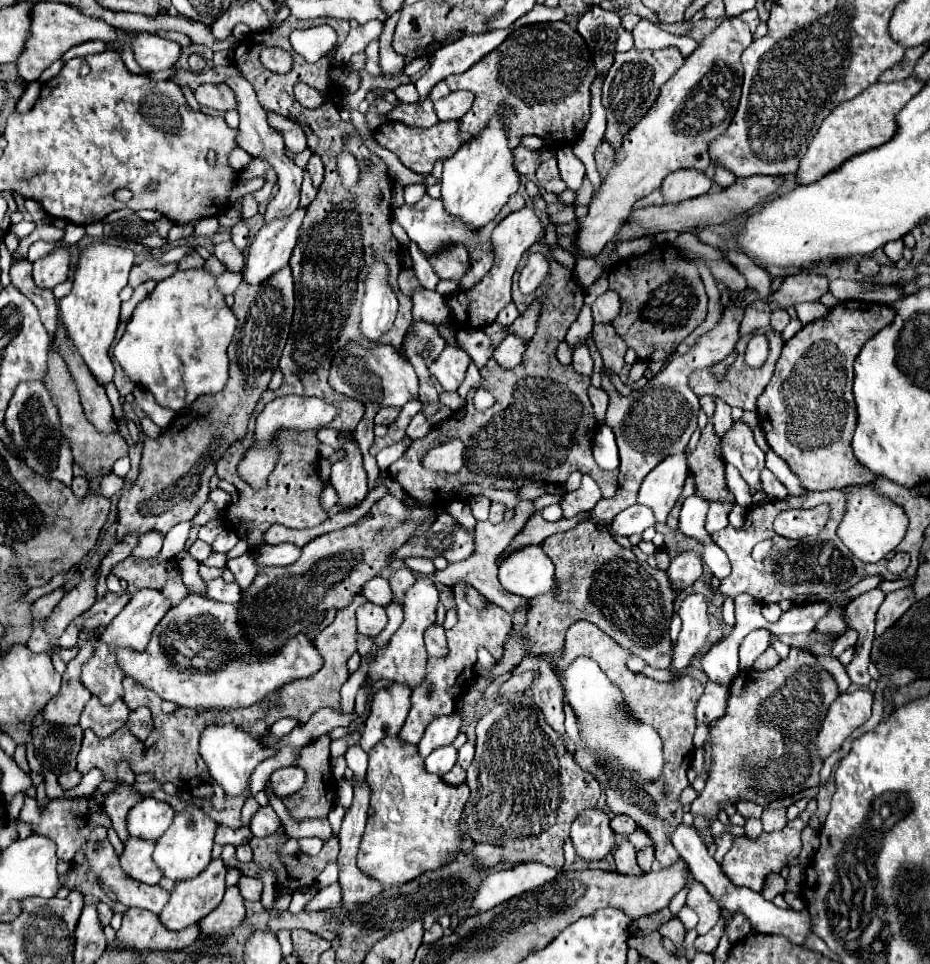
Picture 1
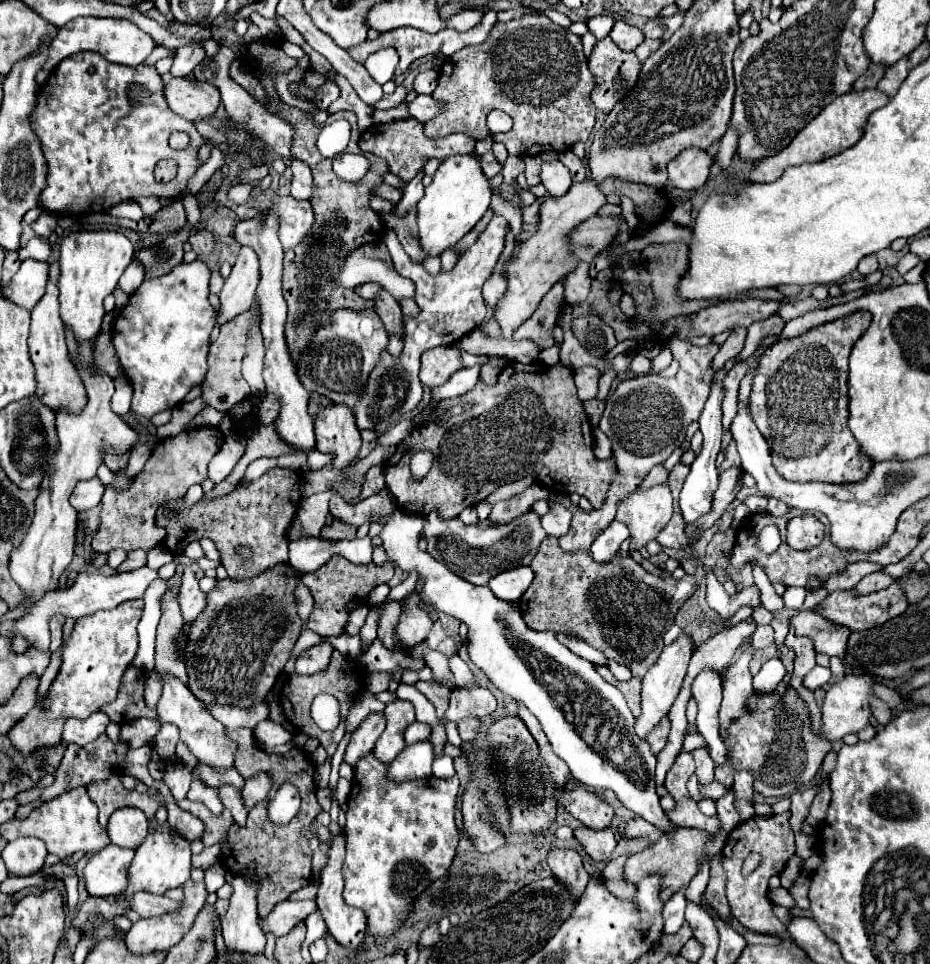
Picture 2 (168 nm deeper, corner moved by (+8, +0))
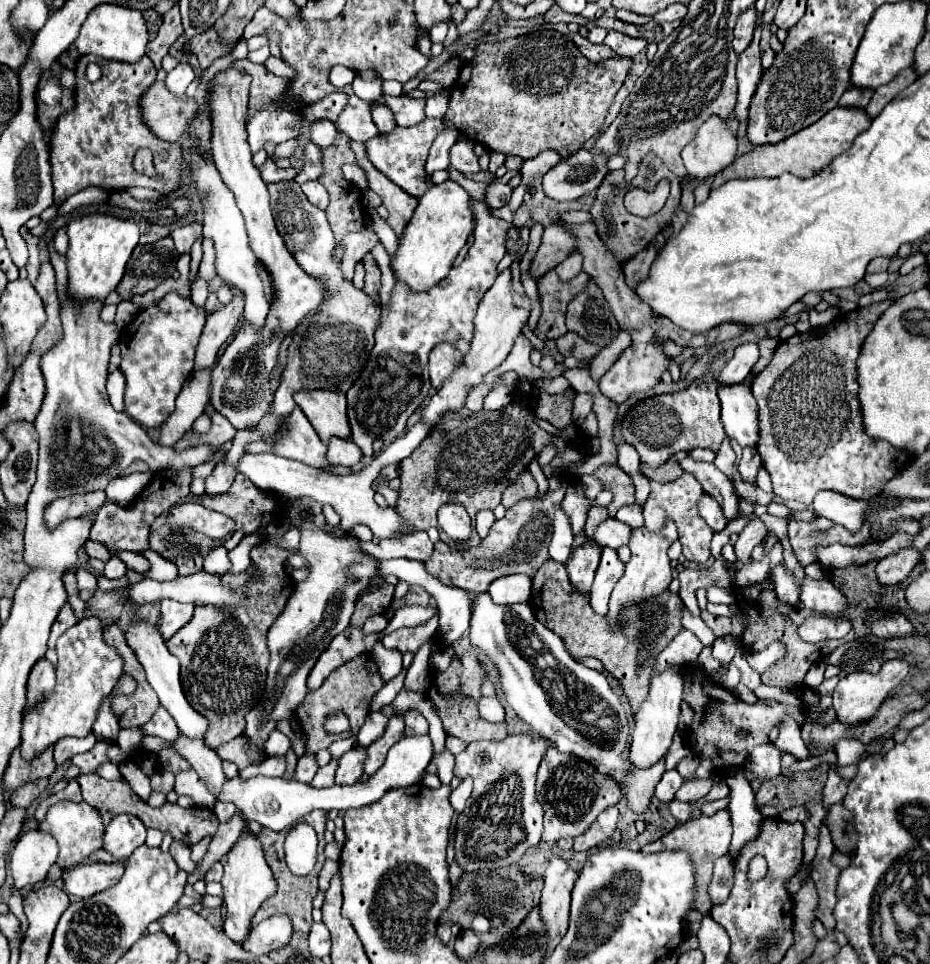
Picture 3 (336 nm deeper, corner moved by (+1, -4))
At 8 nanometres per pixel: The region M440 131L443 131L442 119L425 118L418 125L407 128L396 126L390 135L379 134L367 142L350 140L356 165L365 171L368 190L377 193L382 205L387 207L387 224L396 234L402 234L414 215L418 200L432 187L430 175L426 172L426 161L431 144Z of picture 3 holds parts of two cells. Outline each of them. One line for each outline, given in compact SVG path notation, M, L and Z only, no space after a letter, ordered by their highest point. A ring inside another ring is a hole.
M425 118L418 125L407 128L396 126L390 135L379 134L366 142L368 162L405 193L419 200L432 187L430 175L426 172L426 161L431 144L440 131L443 131L443 122L437 118Z
M350 140L349 146L355 154L356 165L365 171L368 190L377 193L382 200L382 205L389 211L387 224L396 234L402 234L407 222L414 215L415 208L419 203L418 199L405 193L401 187L392 183L386 175L376 170L375 166L368 162L366 142Z

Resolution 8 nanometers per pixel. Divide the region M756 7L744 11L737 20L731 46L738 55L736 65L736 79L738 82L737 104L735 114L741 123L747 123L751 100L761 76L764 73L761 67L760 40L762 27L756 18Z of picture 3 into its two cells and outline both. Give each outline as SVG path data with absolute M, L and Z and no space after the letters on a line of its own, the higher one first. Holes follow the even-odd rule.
M756 7L748 8L748 11L744 11L740 19L736 22L733 31L734 37L731 42L731 46L736 55L741 55L751 43L756 24L760 21L756 18L755 12Z
M757 23L750 45L747 46L747 49L741 55L738 55L738 63L736 65L738 94L734 111L737 114L737 119L741 123L747 123L753 94L755 94L757 85L764 73L761 67L761 48L759 47L762 33L761 29L760 23Z

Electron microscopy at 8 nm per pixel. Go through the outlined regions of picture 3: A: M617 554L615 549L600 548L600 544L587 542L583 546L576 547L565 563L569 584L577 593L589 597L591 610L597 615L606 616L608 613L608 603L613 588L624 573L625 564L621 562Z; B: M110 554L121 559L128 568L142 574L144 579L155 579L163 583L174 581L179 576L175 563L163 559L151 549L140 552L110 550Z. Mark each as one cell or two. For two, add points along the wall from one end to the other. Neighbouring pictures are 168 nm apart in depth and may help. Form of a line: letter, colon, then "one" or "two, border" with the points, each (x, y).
A: two, border (602, 548), (595, 572), (588, 595)
B: two, border (138, 553), (144, 556), (149, 564), (149, 569), (142, 575)

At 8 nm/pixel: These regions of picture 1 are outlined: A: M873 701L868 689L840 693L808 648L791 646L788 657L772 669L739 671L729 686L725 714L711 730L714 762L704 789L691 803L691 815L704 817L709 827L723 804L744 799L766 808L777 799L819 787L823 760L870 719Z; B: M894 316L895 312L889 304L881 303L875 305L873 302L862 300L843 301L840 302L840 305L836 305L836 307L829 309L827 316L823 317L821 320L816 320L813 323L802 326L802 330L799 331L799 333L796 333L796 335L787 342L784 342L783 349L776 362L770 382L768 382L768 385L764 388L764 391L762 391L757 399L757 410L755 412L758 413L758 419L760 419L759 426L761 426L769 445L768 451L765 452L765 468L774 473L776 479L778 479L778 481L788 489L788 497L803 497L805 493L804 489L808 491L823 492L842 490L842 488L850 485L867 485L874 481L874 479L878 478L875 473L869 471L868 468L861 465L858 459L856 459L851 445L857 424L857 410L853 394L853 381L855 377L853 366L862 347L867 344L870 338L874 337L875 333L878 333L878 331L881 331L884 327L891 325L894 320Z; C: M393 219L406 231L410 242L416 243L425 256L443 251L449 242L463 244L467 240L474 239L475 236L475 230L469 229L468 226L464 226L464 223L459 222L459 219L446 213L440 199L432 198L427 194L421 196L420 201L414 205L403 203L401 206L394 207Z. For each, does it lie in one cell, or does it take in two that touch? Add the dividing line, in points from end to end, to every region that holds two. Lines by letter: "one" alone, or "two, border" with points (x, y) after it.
A: two, border (840, 693), (829, 705), (816, 735), (816, 750), (822, 760)
B: two, border (769, 448), (787, 464), (805, 488)
C: one

